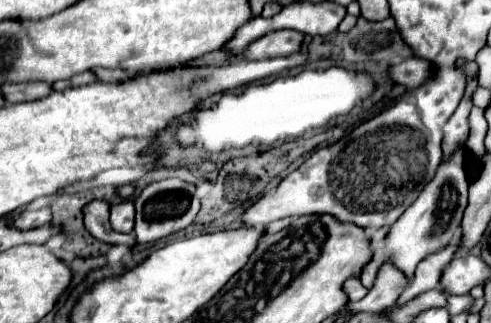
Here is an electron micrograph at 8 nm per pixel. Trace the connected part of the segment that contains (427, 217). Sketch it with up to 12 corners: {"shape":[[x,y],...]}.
{"shape":[[460,147],[390,227],[360,281],[392,261],[412,279],[460,235],[470,175]]}

